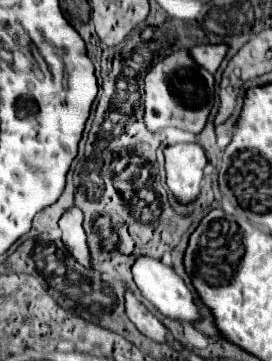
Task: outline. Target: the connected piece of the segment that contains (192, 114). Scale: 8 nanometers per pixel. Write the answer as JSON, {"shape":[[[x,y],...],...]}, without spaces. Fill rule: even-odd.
{"shape":[[[196,45],[190,51],[188,49],[172,51],[166,57],[162,57],[156,65],[152,65],[152,69],[144,79],[146,81],[146,113],[144,113],[146,127],[150,131],[160,131],[166,125],[182,125],[184,131],[200,133],[214,107],[212,73],[216,73],[226,53],[228,53],[228,45]]]}

